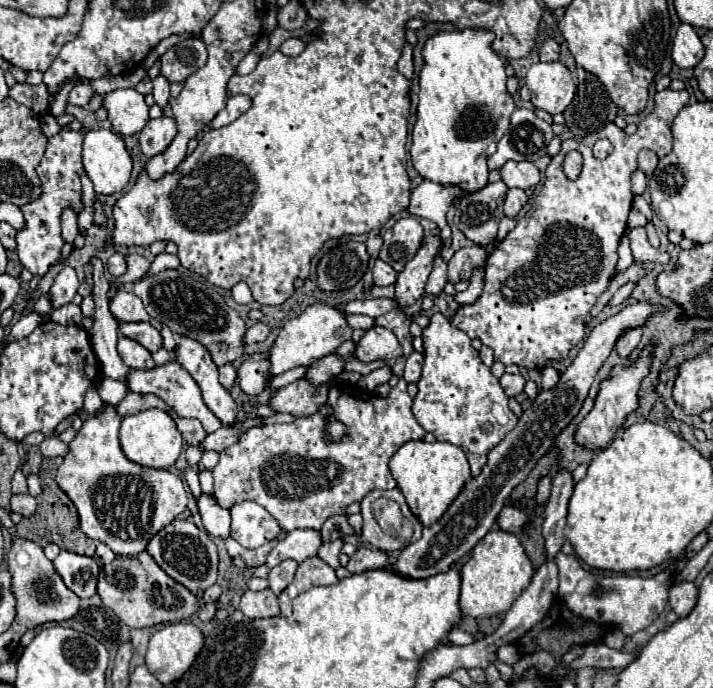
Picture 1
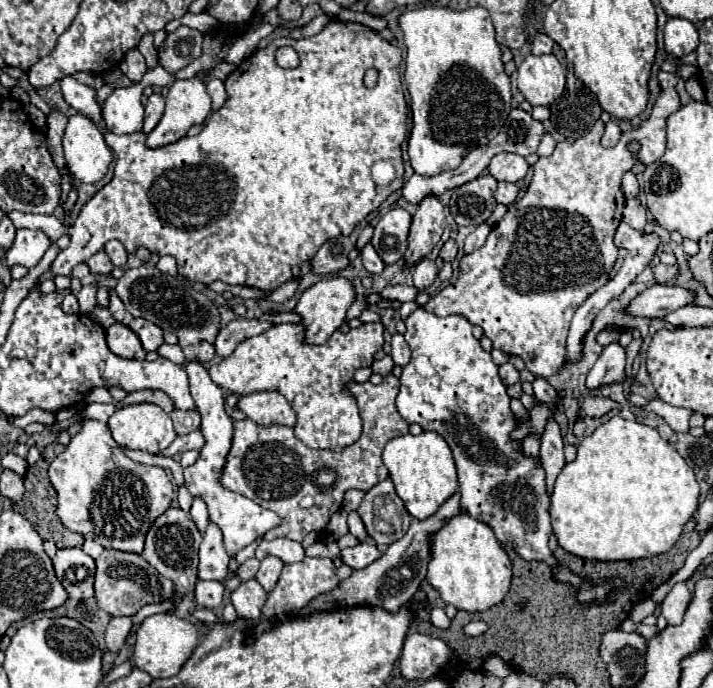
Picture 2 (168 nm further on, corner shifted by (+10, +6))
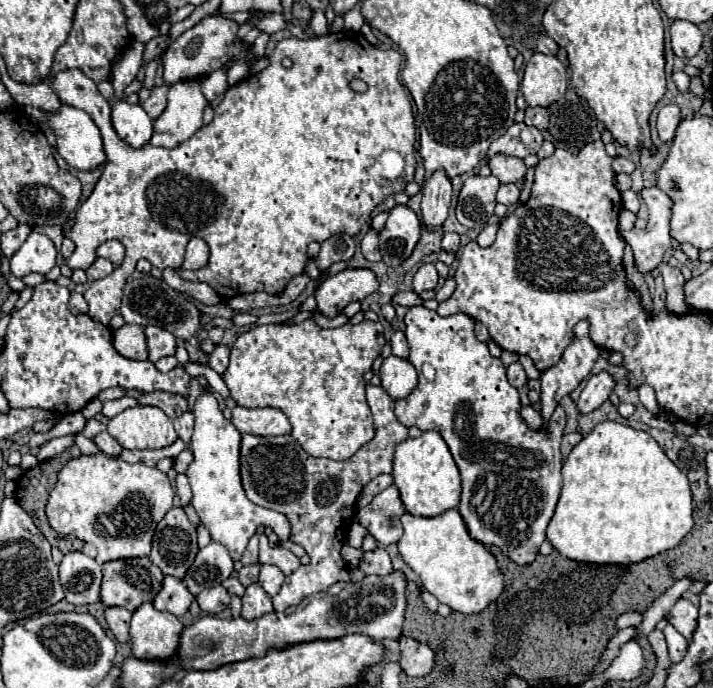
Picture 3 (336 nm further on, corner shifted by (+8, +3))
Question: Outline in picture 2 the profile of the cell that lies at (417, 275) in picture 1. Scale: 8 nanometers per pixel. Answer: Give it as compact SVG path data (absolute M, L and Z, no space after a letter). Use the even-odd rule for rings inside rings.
M427 195L417 205L417 213L413 215L413 225L409 233L409 249L403 257L407 265L417 263L439 243L443 225L445 225L445 211L443 211L441 199L437 195Z

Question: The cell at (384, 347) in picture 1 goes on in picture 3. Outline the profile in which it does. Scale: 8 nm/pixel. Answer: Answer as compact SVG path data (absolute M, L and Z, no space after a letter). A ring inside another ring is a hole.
M305 320L293 326L285 324L257 326L249 332L243 332L235 340L231 348L229 366L223 372L223 380L231 392L231 398L235 398L239 406L247 408L273 406L283 410L293 426L291 436L311 456L349 460L375 434L373 416L365 400L363 374L371 370L371 364L381 354L383 346L385 346L383 326L381 322L371 322L371 320L363 320L357 326L347 322L341 328L327 328L327 330L319 328L313 320Z

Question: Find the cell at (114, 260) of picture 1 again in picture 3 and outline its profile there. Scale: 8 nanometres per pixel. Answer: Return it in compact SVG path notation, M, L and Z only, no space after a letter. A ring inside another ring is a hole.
M97 258L85 272L87 272L87 278L89 278L89 280L99 280L99 278L109 276L113 270L115 270L115 266L113 266L109 260Z

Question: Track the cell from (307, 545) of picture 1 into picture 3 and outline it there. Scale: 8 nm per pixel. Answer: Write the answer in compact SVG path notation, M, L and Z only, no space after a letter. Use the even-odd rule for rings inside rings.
M265 534L259 535L259 562L261 564L275 564L277 568L281 568L283 574L291 574L299 568L299 558L283 548L283 546L277 546L277 548L271 548L269 542L267 542L267 536Z

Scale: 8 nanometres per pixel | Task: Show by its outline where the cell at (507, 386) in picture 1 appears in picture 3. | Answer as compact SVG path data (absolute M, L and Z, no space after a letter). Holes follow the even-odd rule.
M515 362L515 364L511 364L511 366L507 368L507 378L509 378L509 384L515 386L515 388L521 388L523 384L527 384L525 370L523 370L523 366L521 366L519 362Z

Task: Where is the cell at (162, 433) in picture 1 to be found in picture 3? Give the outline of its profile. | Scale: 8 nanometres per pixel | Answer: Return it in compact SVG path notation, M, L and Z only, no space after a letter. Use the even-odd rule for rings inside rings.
M135 406L109 420L107 432L127 450L155 450L177 440L173 420L155 406Z

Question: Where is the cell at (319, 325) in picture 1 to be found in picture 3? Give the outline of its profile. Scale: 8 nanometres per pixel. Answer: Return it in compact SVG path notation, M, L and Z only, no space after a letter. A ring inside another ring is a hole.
M347 268L335 276L325 278L319 284L319 288L313 294L317 300L317 312L321 312L327 318L335 318L347 304L355 300L361 302L377 288L379 284L371 270Z

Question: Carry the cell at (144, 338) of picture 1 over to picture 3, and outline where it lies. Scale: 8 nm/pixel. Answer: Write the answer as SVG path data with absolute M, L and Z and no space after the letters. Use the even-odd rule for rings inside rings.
M147 326L145 328L147 336L147 348L149 348L149 360L157 362L163 356L173 356L175 354L175 336L159 326Z

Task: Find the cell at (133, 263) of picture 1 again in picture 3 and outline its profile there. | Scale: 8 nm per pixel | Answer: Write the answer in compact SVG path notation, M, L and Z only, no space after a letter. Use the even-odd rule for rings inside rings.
M107 240L97 248L97 256L107 258L115 266L119 266L123 262L123 256L125 256L125 246L119 240Z

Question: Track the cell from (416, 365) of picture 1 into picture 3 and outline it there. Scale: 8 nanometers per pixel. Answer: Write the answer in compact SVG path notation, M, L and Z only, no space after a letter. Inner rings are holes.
M397 330L397 332L391 336L389 344L391 344L391 348L393 348L393 356L399 356L399 358L403 358L403 360L409 358L409 346L407 346L407 338L405 338L403 332Z

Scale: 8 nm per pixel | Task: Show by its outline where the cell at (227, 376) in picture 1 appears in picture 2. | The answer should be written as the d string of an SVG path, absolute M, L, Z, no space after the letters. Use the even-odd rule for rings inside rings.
M201 341L197 347L195 347L195 355L199 361L211 361L213 355L215 355L215 347L207 341Z

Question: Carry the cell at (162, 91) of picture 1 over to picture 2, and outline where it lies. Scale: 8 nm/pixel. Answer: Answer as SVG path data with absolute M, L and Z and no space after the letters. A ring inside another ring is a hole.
M147 33L147 35L143 35L141 37L141 41L139 41L139 45L137 45L137 49L141 51L141 55L145 57L145 61L147 61L147 65L149 67L155 67L155 45L153 45L153 35L151 33Z

